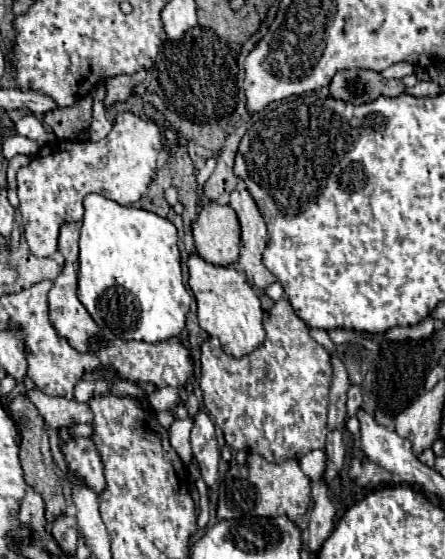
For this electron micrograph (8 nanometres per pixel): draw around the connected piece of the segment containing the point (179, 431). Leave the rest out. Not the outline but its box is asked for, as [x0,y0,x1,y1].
[169,417,193,463]

